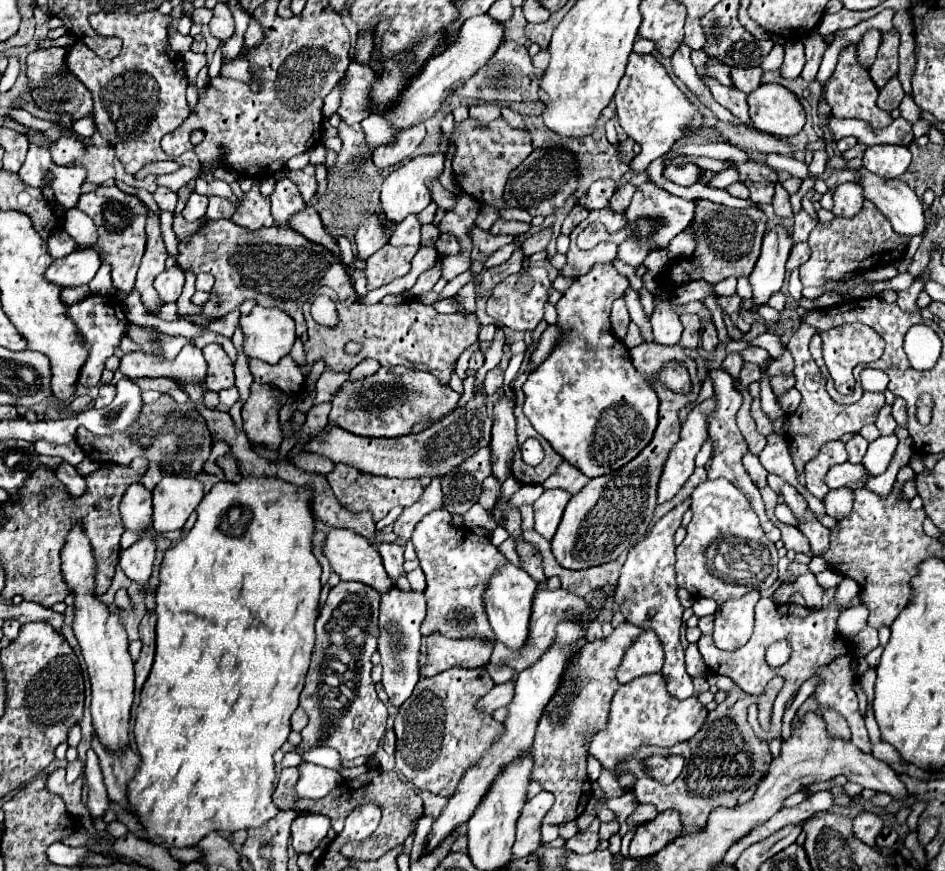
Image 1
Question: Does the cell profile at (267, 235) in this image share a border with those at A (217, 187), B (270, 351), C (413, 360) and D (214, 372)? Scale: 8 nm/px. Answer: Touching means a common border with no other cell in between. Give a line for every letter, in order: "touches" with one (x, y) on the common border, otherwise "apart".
A: apart
B: touches (283, 311)
C: touches (303, 315)
D: apart

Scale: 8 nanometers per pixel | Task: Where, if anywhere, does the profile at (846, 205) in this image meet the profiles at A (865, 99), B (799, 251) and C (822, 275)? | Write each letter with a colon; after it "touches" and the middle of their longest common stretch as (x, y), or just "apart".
A: apart
B: apart
C: touches (852, 215)

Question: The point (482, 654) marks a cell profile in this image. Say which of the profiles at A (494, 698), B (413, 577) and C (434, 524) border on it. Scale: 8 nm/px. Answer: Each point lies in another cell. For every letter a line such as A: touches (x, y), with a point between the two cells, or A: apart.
A: apart
B: apart
C: touches (460, 637)

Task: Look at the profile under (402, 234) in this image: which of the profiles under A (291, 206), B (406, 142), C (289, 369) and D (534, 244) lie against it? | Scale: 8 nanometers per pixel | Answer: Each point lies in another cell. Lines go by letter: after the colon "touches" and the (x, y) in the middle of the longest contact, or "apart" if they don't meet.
A: apart
B: apart
C: apart
D: apart

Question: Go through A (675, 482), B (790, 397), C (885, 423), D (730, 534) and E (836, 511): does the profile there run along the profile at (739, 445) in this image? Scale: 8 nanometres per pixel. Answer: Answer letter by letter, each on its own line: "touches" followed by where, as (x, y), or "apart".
A: touches (711, 413)
B: apart
C: apart
D: touches (749, 503)
E: apart

